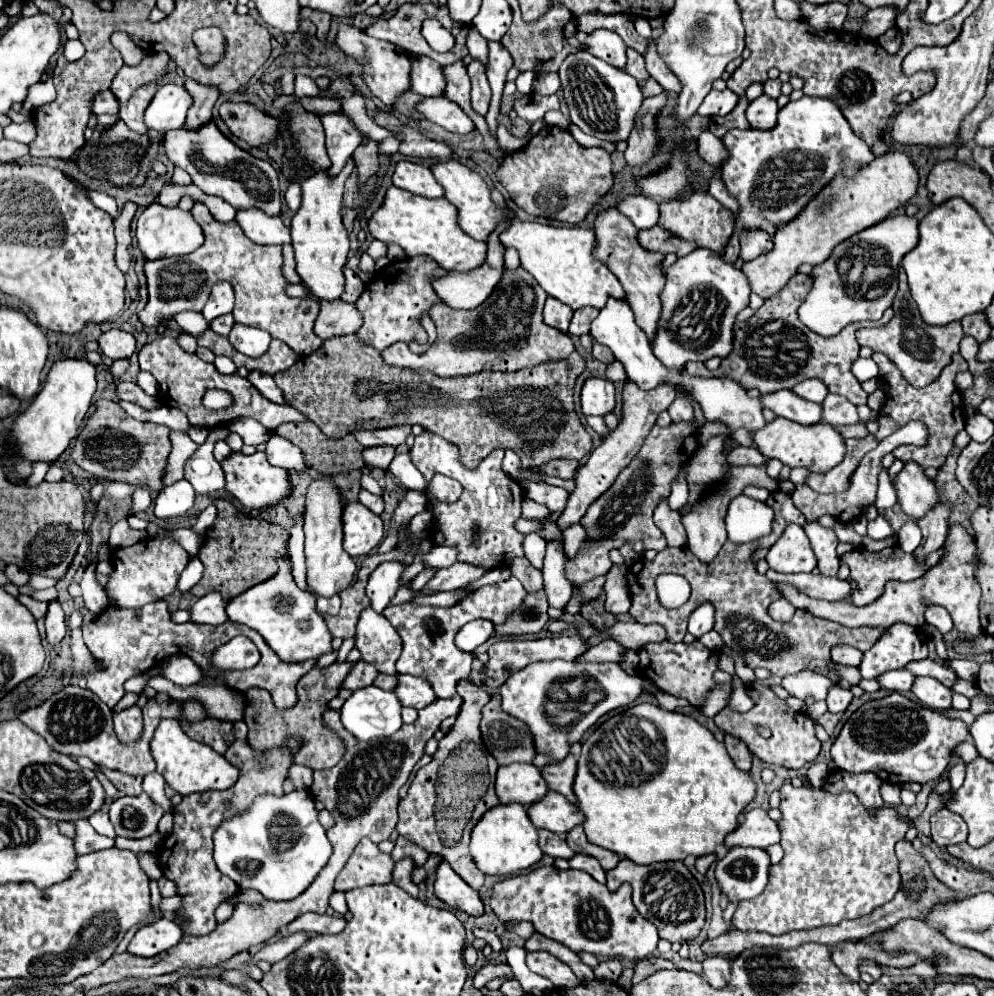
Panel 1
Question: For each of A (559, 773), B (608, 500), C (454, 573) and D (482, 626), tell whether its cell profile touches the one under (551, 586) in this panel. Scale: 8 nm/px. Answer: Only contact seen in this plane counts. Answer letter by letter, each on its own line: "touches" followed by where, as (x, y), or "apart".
A: apart
B: touches (564, 573)
C: apart
D: apart

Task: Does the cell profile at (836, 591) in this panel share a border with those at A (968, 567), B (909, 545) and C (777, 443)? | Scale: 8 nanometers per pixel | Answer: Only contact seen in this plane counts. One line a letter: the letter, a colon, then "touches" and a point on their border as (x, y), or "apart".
A: touches (807, 594)
B: apart
C: apart

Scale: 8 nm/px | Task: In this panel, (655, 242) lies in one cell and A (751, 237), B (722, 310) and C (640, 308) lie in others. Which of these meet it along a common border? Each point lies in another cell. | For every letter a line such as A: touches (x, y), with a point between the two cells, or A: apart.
A: apart
B: touches (688, 253)
C: touches (645, 248)

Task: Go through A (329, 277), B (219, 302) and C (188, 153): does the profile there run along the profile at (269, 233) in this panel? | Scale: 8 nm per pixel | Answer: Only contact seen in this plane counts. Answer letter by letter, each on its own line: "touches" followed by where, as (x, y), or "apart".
A: touches (290, 235)
B: apart
C: touches (259, 209)

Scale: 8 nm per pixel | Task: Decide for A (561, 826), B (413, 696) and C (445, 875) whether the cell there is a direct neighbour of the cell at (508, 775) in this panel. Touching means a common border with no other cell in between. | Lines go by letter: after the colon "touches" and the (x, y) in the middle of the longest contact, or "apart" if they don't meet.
A: touches (539, 800)
B: apart
C: apart

